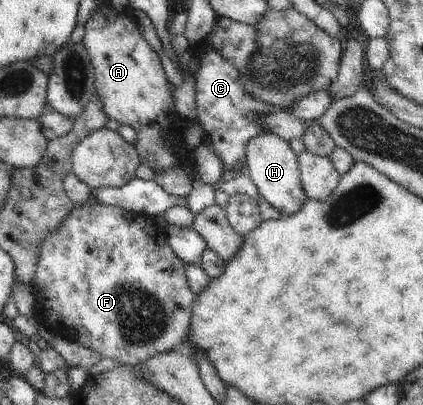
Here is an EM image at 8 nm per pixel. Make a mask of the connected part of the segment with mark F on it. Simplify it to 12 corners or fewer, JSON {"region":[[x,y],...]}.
{"region":[[90,201],[38,252],[34,320],[101,358],[188,341],[167,232]]}

